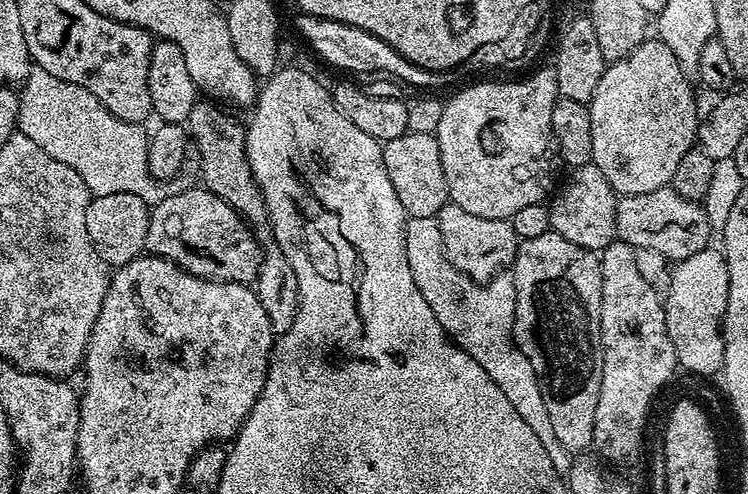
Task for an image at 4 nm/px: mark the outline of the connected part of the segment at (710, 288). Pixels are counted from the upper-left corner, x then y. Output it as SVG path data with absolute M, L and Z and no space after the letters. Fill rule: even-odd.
M719 247L699 248L690 253L685 260L675 261L672 277L668 280L668 296L663 297L666 330L670 334L670 342L674 346L677 365L681 369L693 372L696 376L712 376L724 367L724 310L728 297L728 264L724 260L723 251Z

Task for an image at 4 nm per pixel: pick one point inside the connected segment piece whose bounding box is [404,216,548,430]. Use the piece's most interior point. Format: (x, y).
(478, 317)

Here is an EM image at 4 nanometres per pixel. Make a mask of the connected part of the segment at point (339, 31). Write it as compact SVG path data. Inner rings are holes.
M297 13L294 24L299 34L307 41L307 47L325 64L333 69L348 70L350 72L380 72L376 74L387 74L389 77L400 81L403 85L416 86L424 88L420 90L436 90L432 88L440 88L456 83L460 78L459 69L444 69L442 71L434 71L428 68L417 66L416 63L410 62L406 57L398 54L393 47L384 40L378 38L377 35L370 34L369 31L362 30L360 27L350 26L348 23L340 23L337 20L324 19L318 15L310 15L308 13Z

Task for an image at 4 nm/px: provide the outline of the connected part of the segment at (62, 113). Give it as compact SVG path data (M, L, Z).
M33 66L22 85L18 130L42 146L50 158L78 170L92 196L129 192L151 206L166 194L165 185L148 174L150 136L144 133L145 125L131 124L110 114L90 90L74 86L74 82L54 78L54 74Z

